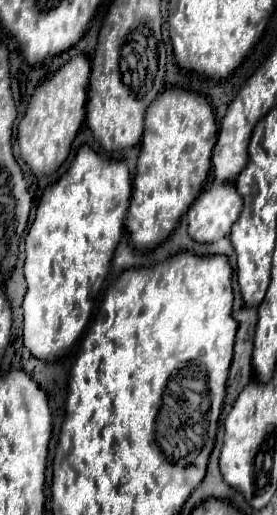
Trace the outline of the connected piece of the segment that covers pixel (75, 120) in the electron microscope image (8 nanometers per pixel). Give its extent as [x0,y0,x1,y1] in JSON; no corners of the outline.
[18,55,90,175]

